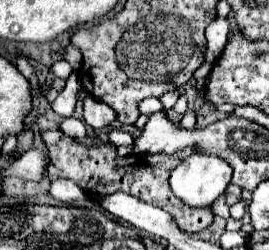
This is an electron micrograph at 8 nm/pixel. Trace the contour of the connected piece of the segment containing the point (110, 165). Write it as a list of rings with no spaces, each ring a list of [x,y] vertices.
[[[52,129],[52,131],[44,131],[42,133],[42,141],[48,149],[48,177],[50,179],[58,179],[58,177],[66,177],[76,181],[86,195],[96,195],[96,197],[106,197],[110,193],[116,191],[126,191],[146,203],[152,203],[164,211],[168,211],[174,219],[174,213],[180,213],[180,219],[176,219],[178,227],[184,233],[198,233],[202,229],[206,229],[210,223],[213,222],[214,215],[211,208],[204,209],[190,209],[190,205],[186,205],[184,201],[180,201],[178,197],[174,197],[170,185],[168,185],[168,177],[170,171],[188,155],[192,155],[194,147],[186,147],[180,153],[174,155],[128,155],[128,157],[120,157],[116,153],[116,147],[112,143],[100,143],[100,145],[86,145],[80,143],[72,137],[66,137],[62,131]]]

